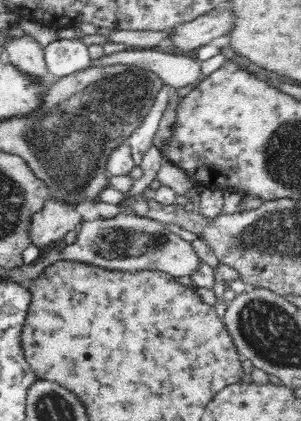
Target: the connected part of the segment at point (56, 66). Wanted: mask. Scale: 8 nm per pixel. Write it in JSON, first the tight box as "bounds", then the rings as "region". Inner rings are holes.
{"bounds":[43,38,92,78],"region":[[[56,38],[43,48],[43,58],[47,70],[59,78],[92,64],[88,58],[87,47],[82,42],[72,39]]]}

